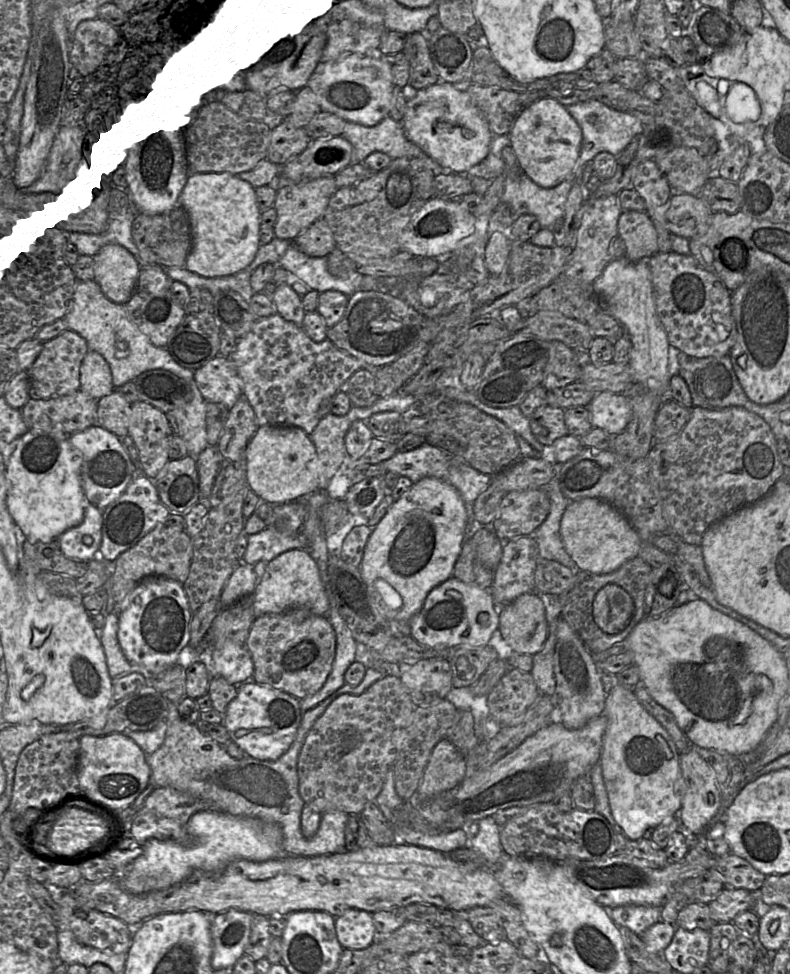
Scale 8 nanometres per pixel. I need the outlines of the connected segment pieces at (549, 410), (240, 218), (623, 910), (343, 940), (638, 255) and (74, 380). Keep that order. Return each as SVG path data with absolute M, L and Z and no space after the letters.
M539 407L529 418L529 423L536 439L545 446L552 446L555 440L568 434L565 410L559 407Z
M229 172L190 175L181 191L179 204L188 215L192 246L185 266L204 277L222 277L244 270L254 260L260 246L260 211L255 188Z
M624 905L606 908L613 922L642 935L650 926L661 920L661 906Z
M352 908L335 917L335 930L343 949L365 949L377 936L372 914Z
M622 211L618 235L625 243L625 257L630 261L647 260L658 252L657 231L646 212Z
M70 329L43 342L39 354L27 370L29 397L50 399L78 391L80 389L80 366L88 350L85 339Z

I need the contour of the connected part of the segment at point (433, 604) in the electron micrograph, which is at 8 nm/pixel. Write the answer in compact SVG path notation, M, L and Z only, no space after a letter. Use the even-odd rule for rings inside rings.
M451 576L432 589L421 608L409 621L410 636L419 644L431 648L459 648L460 644L473 647L489 645L493 633L499 626L499 609L489 589L464 583ZM487 613L487 625L482 625L478 616Z

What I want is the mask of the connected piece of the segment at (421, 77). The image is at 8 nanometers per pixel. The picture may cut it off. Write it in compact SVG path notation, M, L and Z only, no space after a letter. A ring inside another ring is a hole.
M427 31L407 34L402 52L410 64L408 83L417 91L440 82L440 76L430 57Z

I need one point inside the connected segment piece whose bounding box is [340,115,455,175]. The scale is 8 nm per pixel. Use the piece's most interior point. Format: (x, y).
(388, 136)

